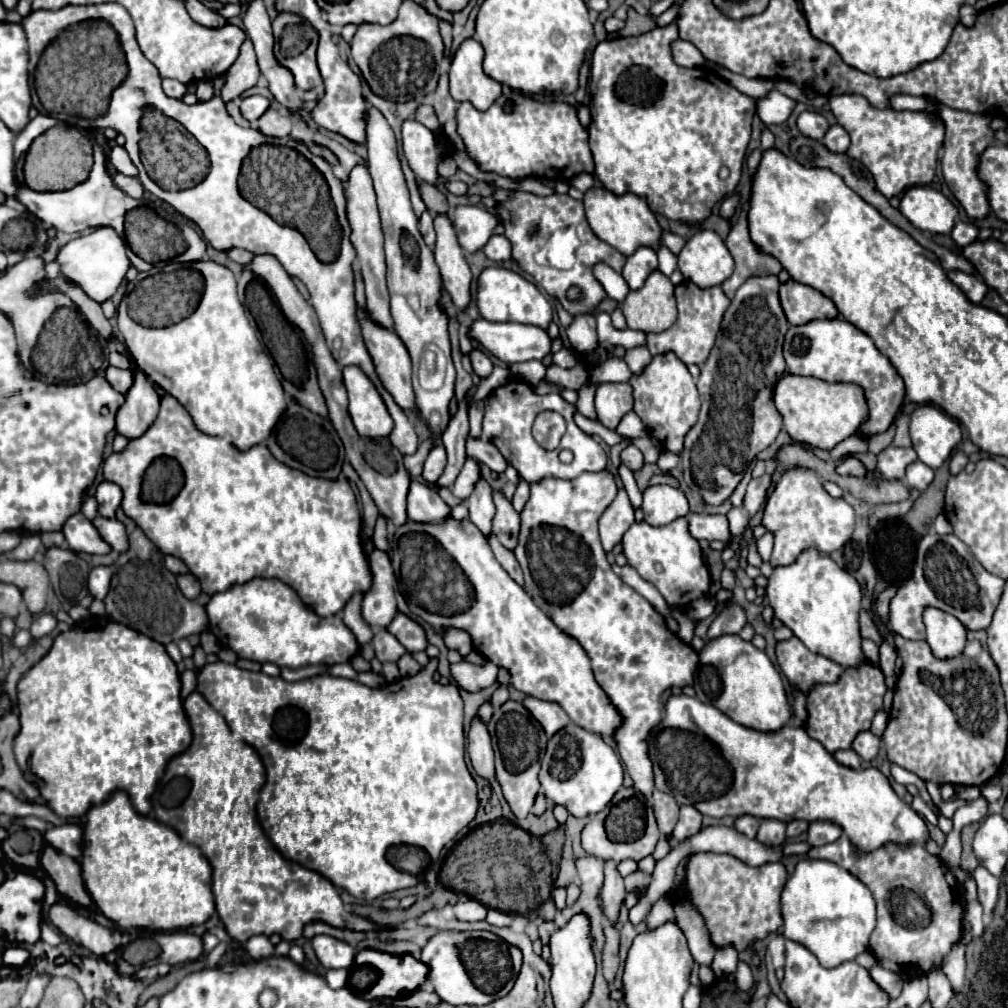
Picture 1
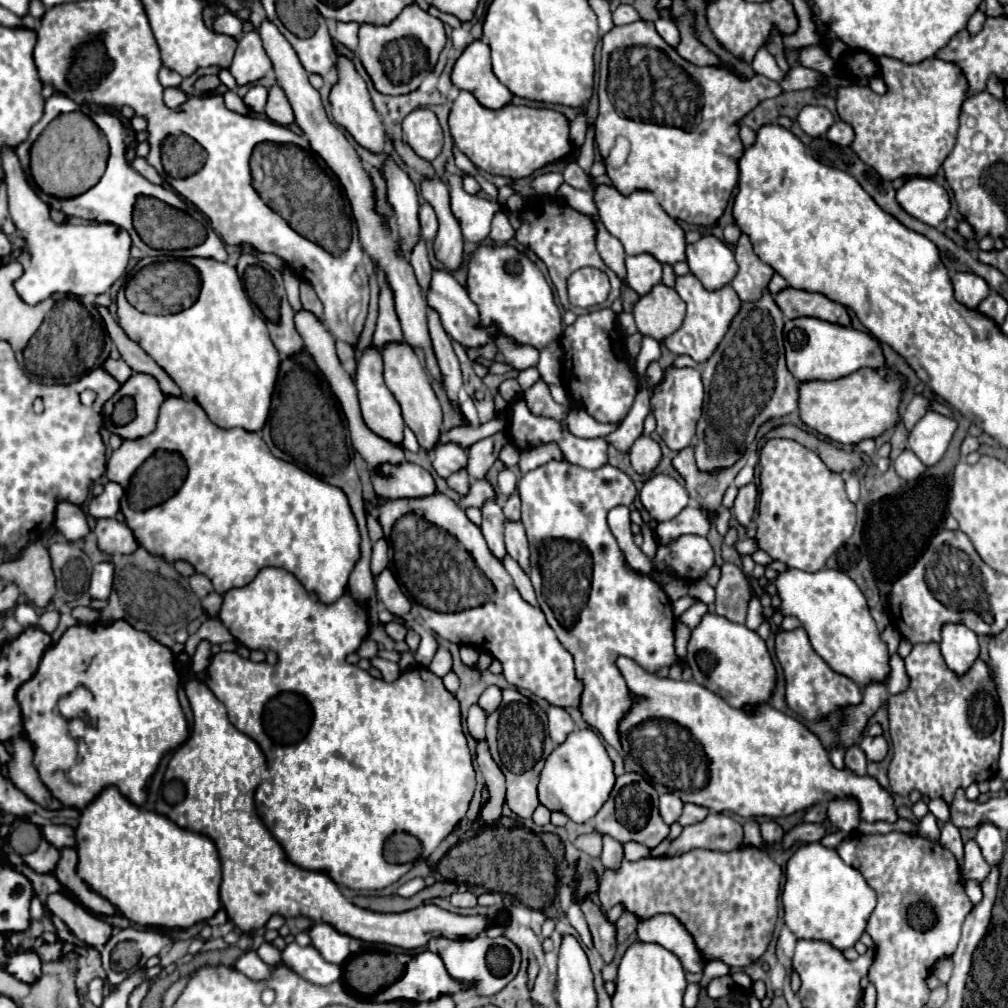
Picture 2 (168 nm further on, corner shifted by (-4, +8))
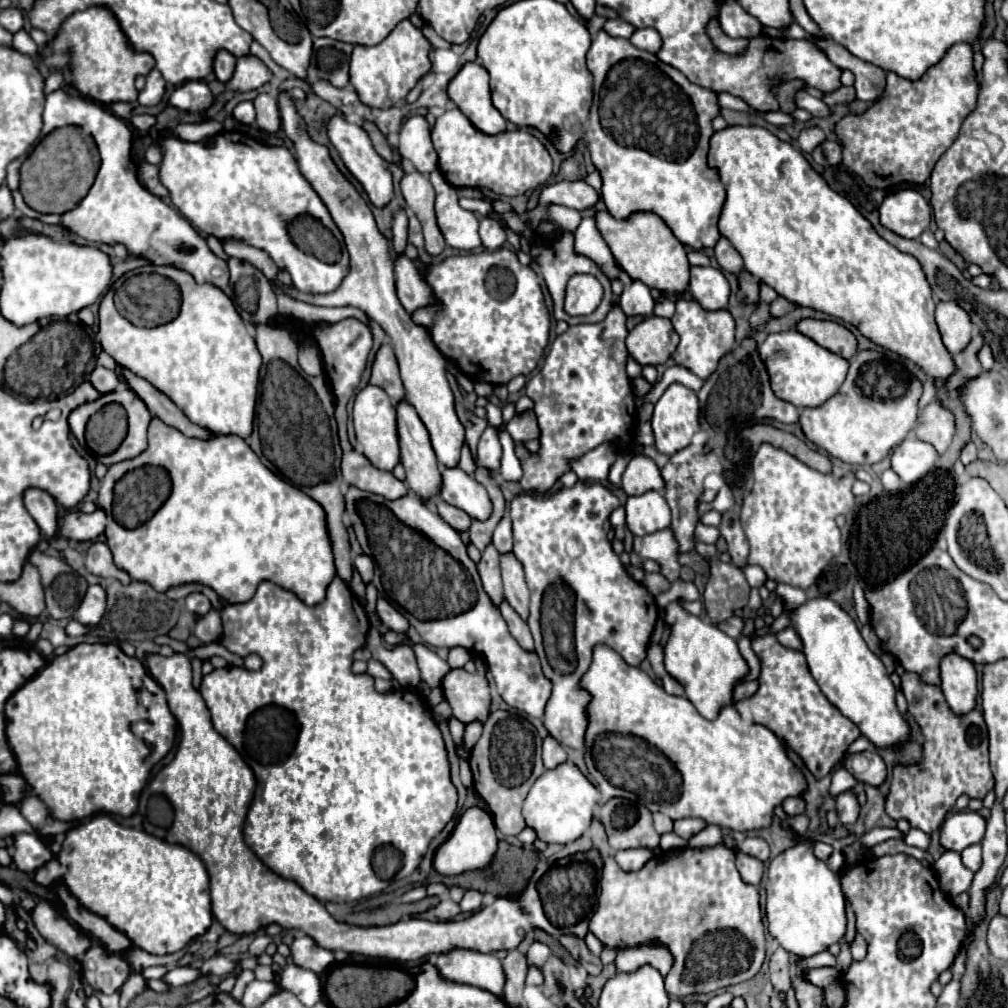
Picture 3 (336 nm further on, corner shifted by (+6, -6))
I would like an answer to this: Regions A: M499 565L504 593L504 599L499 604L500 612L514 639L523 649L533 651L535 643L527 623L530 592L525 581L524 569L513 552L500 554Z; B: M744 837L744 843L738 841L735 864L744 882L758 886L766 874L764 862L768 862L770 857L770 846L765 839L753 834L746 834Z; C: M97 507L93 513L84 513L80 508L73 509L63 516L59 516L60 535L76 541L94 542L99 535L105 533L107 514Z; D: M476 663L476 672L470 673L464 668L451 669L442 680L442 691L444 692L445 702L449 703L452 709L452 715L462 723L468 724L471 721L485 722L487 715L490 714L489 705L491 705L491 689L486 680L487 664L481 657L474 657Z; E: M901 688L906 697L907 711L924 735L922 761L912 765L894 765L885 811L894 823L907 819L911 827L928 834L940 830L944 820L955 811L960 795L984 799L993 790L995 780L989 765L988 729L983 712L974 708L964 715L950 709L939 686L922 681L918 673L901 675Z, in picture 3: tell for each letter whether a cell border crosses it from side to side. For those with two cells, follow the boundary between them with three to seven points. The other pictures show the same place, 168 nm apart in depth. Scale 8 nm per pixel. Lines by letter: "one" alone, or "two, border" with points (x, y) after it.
A: two, border (504, 597), (514, 609), (526, 620)
B: two, border (738, 846), (743, 852), (751, 854), (763, 862)
C: one
D: one
E: one

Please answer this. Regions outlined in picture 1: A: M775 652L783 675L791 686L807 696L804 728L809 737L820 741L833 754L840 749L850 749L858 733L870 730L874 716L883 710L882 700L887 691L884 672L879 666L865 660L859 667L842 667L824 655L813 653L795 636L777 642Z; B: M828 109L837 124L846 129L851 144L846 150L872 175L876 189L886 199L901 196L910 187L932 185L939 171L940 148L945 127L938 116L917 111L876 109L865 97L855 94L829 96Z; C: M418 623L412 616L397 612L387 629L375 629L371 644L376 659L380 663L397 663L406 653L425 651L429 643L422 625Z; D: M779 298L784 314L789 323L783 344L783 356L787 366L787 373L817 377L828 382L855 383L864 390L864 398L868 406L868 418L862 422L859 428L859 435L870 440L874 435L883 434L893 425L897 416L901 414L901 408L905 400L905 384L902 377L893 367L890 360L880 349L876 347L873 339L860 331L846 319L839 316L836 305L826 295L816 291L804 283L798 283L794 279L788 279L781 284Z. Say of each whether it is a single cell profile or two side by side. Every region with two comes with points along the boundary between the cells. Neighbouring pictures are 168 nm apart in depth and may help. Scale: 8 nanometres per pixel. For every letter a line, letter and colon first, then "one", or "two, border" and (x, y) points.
A: two, border (845, 667), (836, 680), (833, 682), (817, 682), (806, 695)
B: one
C: two, border (387, 629), (398, 641), (407, 652)
D: two, border (839, 316), (809, 320), (802, 324), (789, 326)

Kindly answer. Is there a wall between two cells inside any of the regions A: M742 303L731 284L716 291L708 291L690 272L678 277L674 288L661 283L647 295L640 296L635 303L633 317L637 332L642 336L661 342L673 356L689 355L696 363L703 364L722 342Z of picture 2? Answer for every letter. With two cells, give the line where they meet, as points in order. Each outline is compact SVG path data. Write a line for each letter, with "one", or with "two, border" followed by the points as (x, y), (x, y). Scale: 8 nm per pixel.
A: two, border (674, 288), (685, 305), (684, 318), (680, 326), (661, 342)

